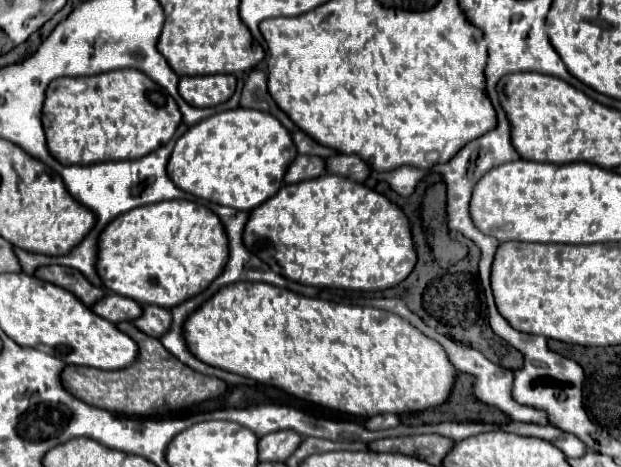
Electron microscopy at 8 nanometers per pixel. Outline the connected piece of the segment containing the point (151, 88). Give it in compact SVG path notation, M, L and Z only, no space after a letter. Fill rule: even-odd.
M135 68L111 70L83 78L57 78L49 84L45 92L43 128L47 136L47 146L49 152L61 164L87 166L109 160L137 160L167 144L173 138L179 124L181 124L181 112L175 100Z

